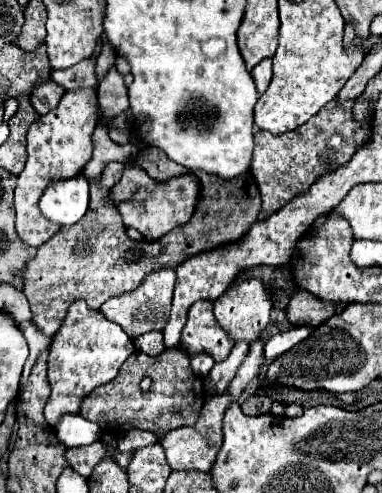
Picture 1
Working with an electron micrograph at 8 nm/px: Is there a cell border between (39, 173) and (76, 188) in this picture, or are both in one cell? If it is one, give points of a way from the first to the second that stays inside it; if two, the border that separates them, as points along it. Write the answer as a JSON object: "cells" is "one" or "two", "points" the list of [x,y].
{"cells":"two","points":[[62,226],[43,215],[43,212],[39,209],[39,201],[45,189],[52,182],[71,180],[82,174]]}

